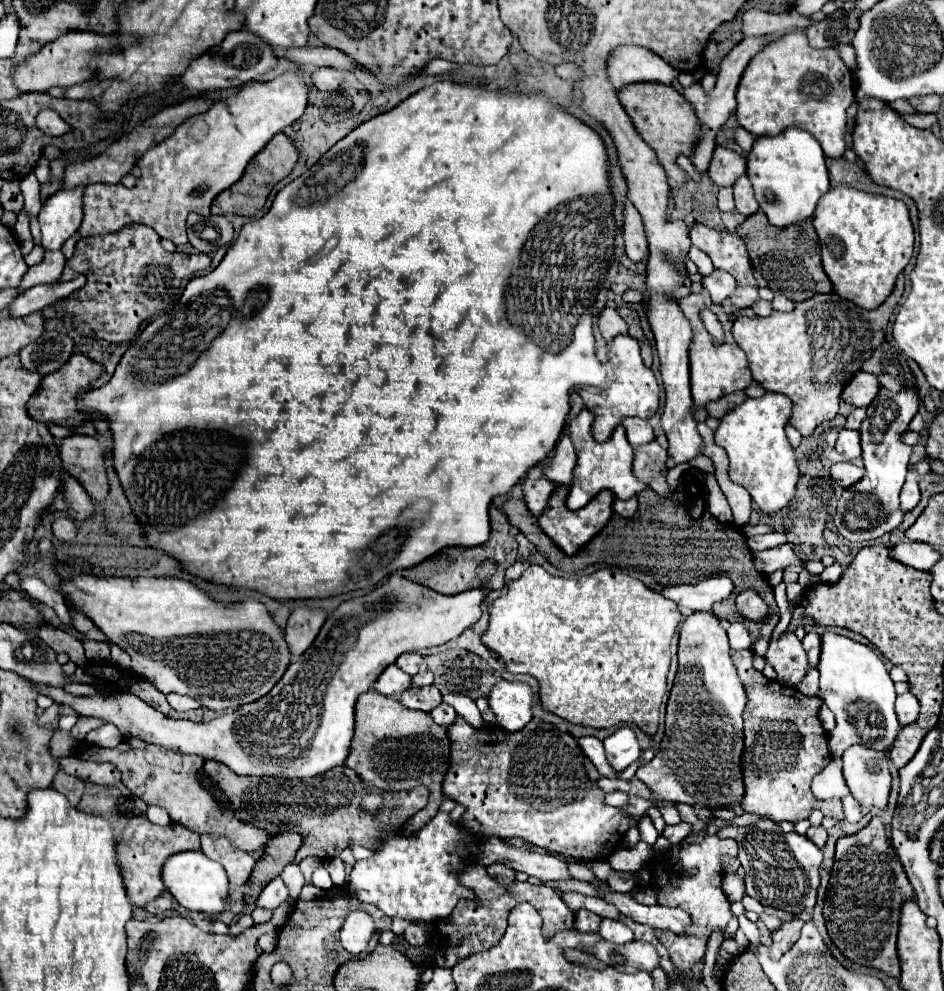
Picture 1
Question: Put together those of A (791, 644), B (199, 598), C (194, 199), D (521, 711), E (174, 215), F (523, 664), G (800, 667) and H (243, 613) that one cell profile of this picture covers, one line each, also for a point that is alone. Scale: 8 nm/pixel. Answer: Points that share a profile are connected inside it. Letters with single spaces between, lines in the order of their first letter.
A G
B H
C E
D
F

